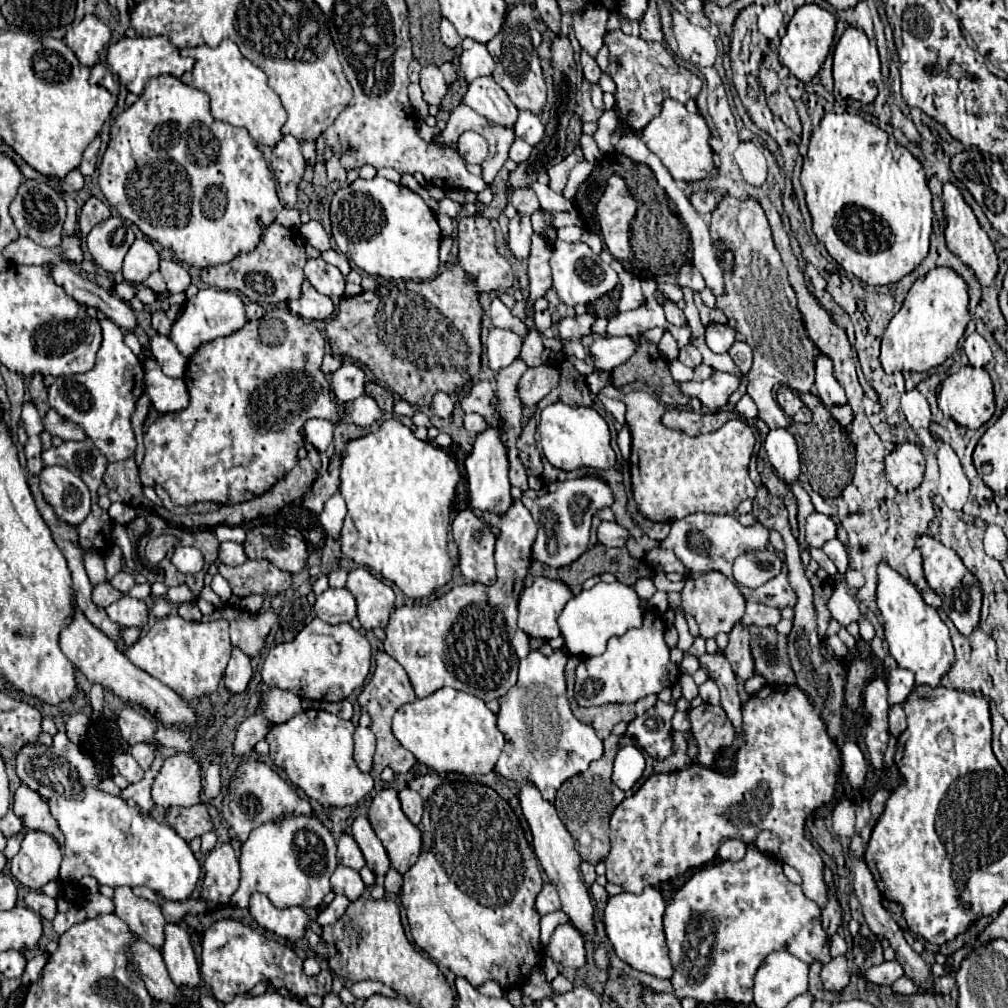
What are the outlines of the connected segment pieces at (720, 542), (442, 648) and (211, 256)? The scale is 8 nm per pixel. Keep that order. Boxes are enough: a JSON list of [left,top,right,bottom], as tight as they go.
[[661,512,769,578],[385,502,537,702],[99,76,283,268]]

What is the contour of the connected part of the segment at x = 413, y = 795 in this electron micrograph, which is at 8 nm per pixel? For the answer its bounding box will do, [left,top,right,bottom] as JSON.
[399,788,423,824]

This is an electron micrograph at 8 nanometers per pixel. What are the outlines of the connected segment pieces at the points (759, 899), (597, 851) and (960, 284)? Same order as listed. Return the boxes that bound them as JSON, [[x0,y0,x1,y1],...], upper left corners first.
[[663,844,831,1002],[555,736,629,864],[881,268,969,374]]

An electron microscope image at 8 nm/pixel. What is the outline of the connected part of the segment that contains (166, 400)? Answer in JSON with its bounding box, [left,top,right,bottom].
[145,358,189,414]

